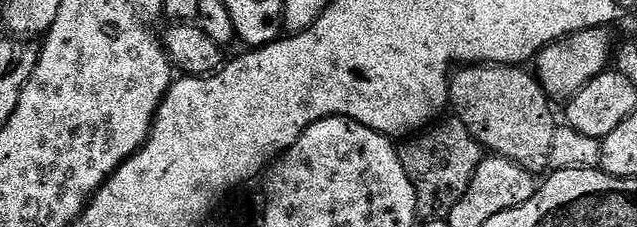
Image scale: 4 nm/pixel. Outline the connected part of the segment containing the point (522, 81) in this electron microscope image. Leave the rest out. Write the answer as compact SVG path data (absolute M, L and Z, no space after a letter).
M466 65L450 77L449 106L490 155L511 160L530 172L550 169L559 118L553 115L554 103L530 71L521 66Z

